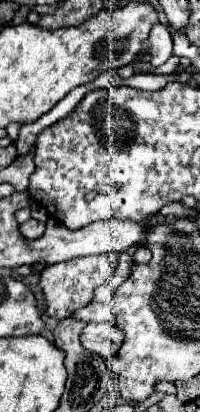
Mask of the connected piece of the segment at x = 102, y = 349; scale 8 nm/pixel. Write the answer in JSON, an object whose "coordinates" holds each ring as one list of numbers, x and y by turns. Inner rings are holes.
{"coordinates":[[89,323,81,333,81,345,91,353,111,359,123,345,123,331,115,323]]}

